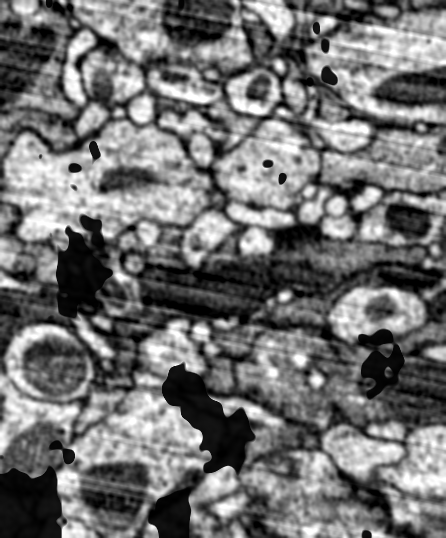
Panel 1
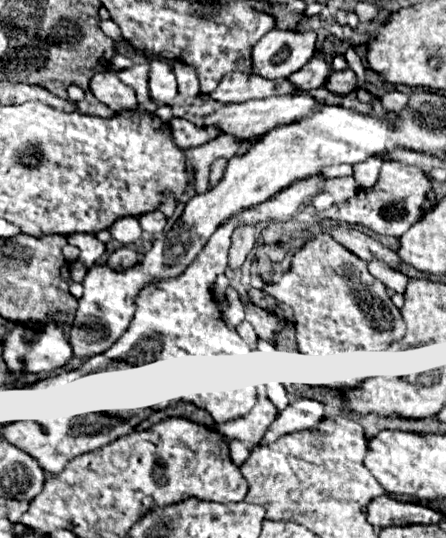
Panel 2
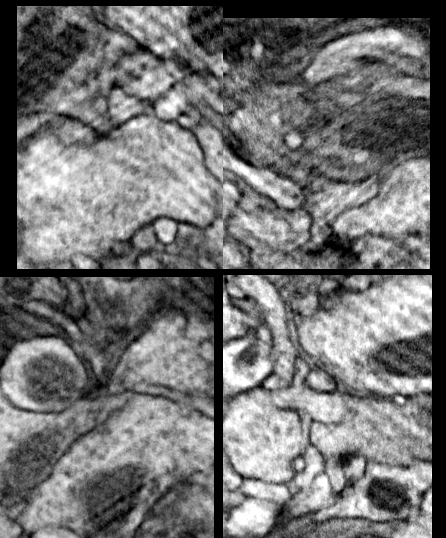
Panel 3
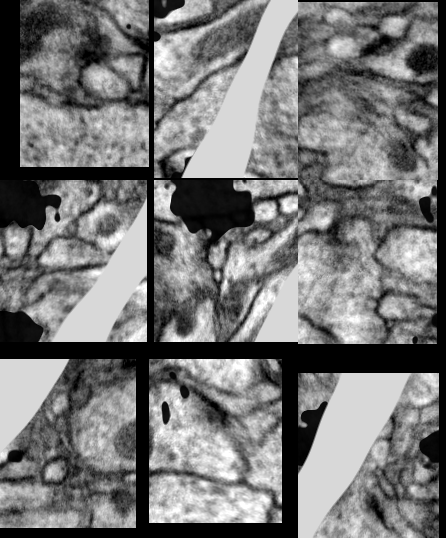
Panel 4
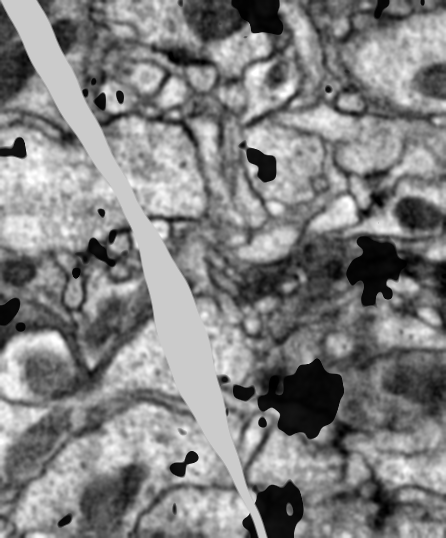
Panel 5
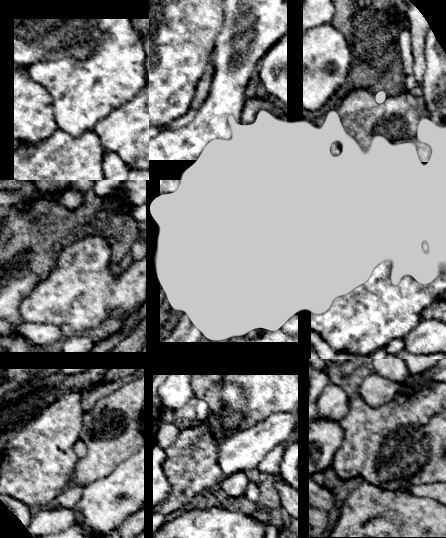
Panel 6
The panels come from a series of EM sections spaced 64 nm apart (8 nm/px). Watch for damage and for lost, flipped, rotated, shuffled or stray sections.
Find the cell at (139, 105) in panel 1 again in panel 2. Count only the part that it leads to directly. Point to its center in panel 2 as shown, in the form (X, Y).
(164, 86)

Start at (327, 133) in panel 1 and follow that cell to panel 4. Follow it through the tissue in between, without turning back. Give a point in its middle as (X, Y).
(4, 498)

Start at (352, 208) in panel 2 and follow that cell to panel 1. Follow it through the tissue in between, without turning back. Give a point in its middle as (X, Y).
(402, 219)

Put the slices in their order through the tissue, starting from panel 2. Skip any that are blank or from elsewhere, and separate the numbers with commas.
2, 4, 6, 5, 3, 1

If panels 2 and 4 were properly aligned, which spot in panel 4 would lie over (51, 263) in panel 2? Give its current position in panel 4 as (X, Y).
(192, 249)

